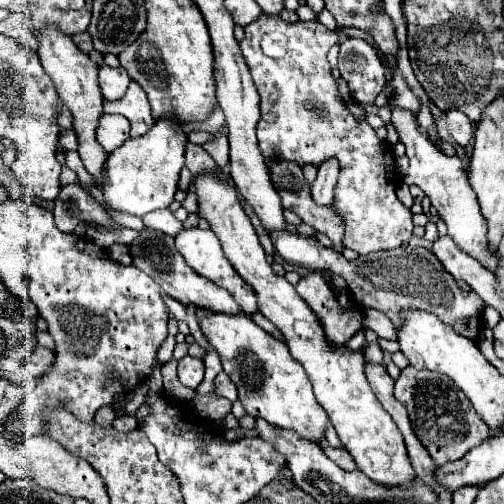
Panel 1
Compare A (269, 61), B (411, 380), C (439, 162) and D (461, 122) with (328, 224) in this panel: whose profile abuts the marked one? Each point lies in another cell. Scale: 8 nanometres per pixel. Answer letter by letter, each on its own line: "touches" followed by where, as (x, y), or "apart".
A: touches (343, 223)
B: apart
C: apart
D: apart

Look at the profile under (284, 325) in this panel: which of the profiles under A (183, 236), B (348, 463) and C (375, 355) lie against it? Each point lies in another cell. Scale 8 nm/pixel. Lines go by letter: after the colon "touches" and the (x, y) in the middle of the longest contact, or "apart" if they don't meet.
A: touches (235, 269)
B: touches (352, 457)
C: touches (363, 355)

